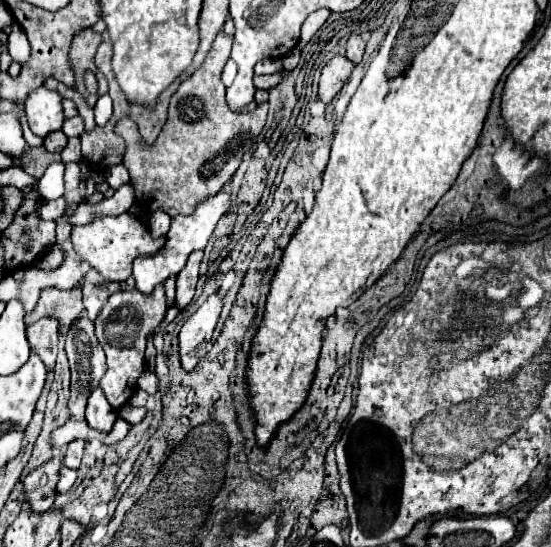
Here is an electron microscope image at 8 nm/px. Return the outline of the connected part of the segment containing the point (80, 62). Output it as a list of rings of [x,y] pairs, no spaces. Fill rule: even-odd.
[[[85,29],[85,31],[79,31],[75,37],[73,37],[73,43],[71,43],[71,51],[69,51],[69,59],[71,59],[71,67],[73,67],[73,73],[75,73],[75,89],[83,95],[83,99],[87,101],[89,107],[95,107],[97,99],[101,95],[107,93],[107,79],[97,73],[97,67],[93,63],[93,57],[95,57],[95,51],[101,43],[101,35],[91,31],[91,29]],[[87,65],[93,65],[93,73],[97,75],[99,79],[99,93],[97,95],[89,95],[85,91],[85,85],[83,85],[83,71],[87,69]]]

